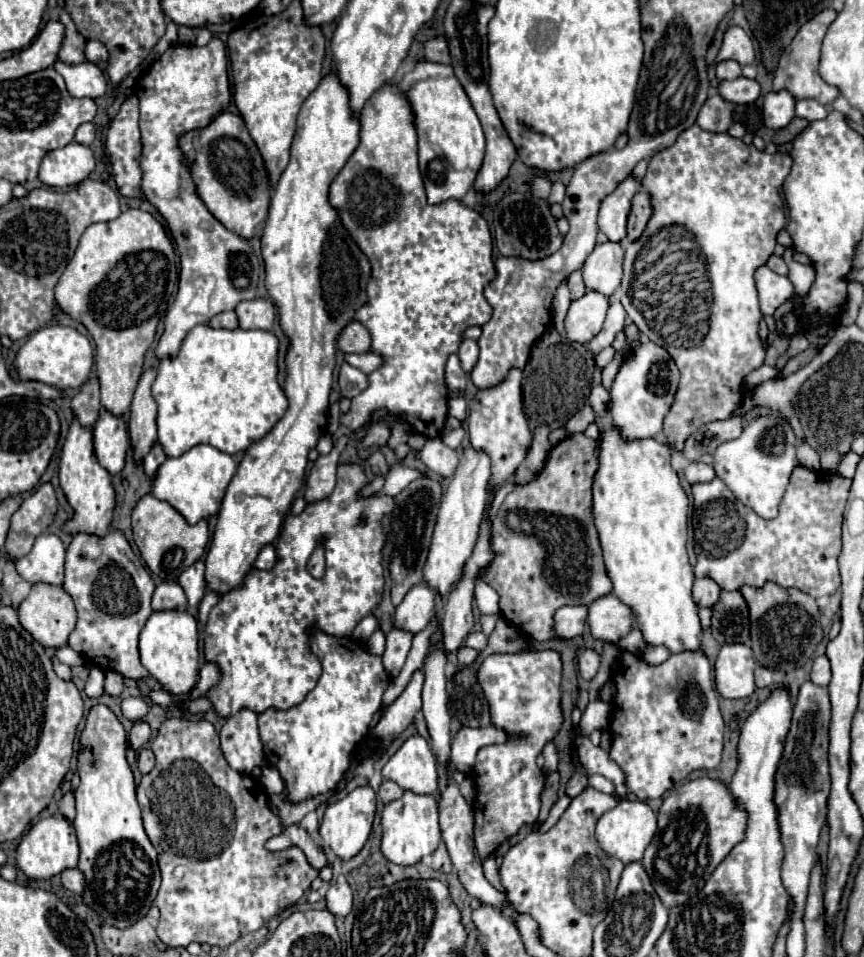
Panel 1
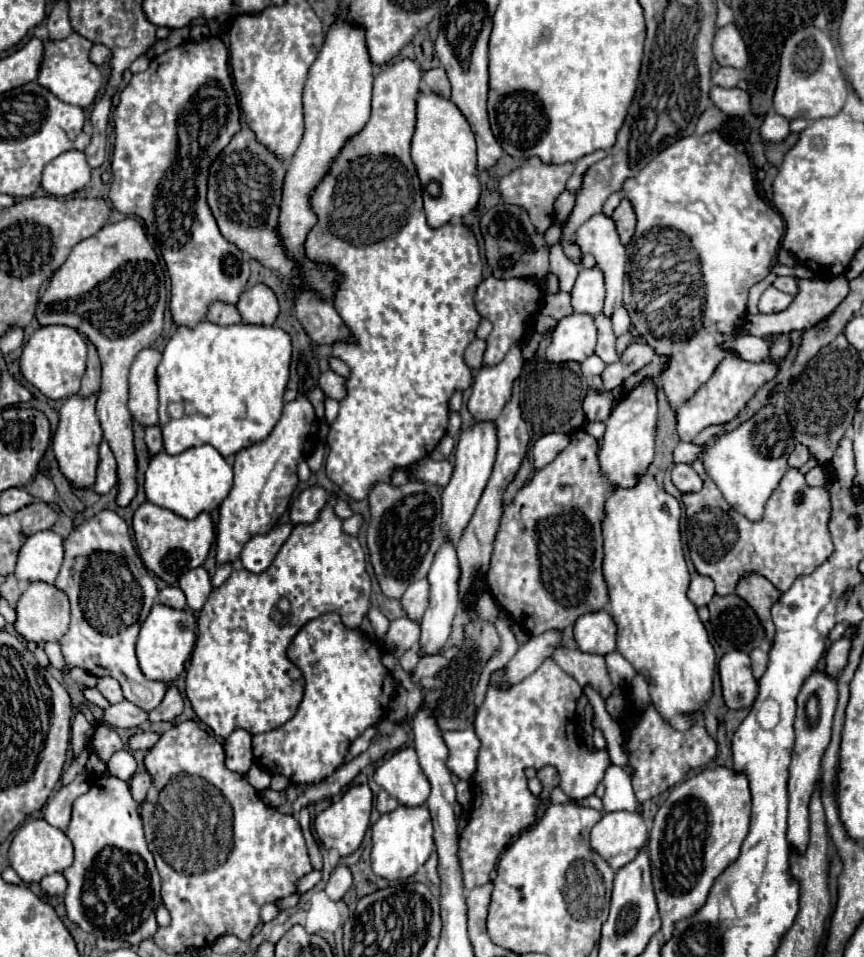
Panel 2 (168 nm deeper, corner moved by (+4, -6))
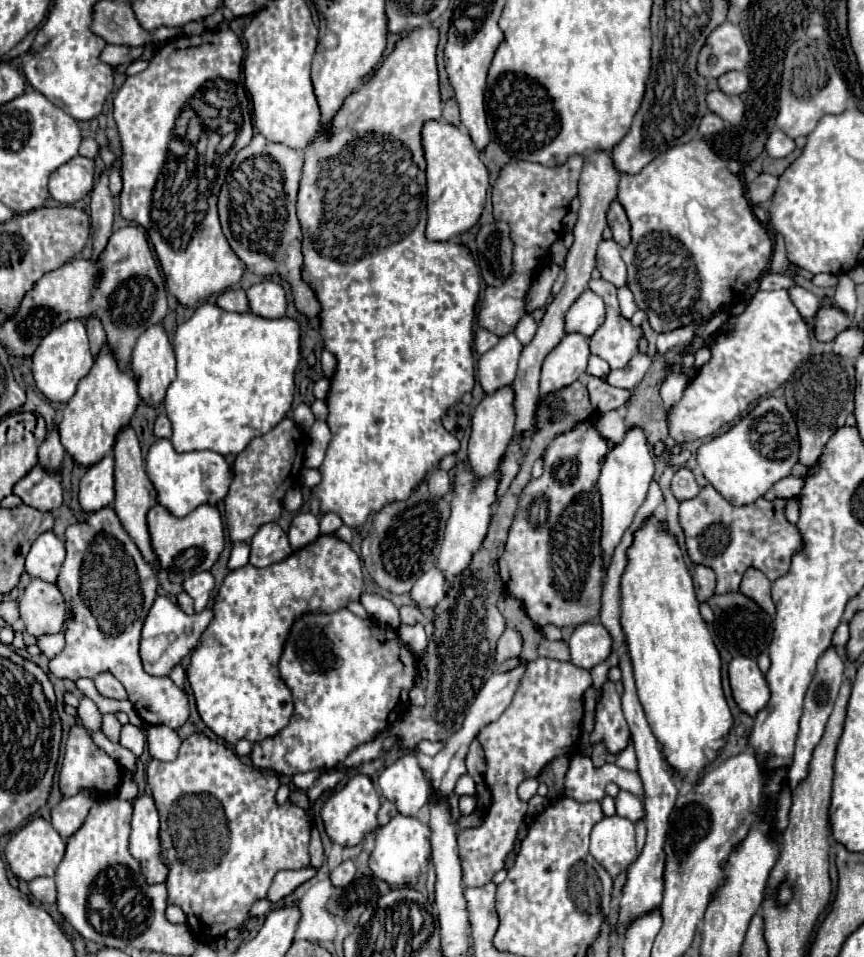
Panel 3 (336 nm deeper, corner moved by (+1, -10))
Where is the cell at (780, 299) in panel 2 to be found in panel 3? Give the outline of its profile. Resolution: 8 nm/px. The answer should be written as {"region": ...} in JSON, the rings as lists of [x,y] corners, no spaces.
{"region":[[[758,291],[746,305],[746,311],[738,317],[730,317],[722,327],[728,329],[726,335],[718,335],[712,345],[712,359],[698,369],[696,377],[684,391],[680,403],[672,409],[668,417],[668,431],[676,443],[690,443],[708,435],[714,435],[726,423],[732,423],[740,413],[744,413],[750,403],[764,397],[766,393],[778,389],[784,381],[792,377],[798,366],[810,356],[810,337],[808,325],[800,317],[798,309],[792,305],[788,291]]]}

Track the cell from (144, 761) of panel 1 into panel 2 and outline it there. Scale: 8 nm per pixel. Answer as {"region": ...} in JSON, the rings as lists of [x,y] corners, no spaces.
{"region":[[[139,771],[139,773],[135,773],[133,779],[129,781],[129,787],[131,787],[131,795],[133,795],[133,799],[141,805],[141,803],[145,801],[145,795],[147,795],[149,787],[151,787],[151,777],[149,777],[149,773],[147,773],[147,771]]]}

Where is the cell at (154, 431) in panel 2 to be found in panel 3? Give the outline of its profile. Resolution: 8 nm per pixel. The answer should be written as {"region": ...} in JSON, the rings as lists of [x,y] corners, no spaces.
{"region":[[[160,413],[158,419],[156,419],[156,423],[154,423],[154,435],[158,439],[170,439],[170,435],[172,435],[170,421],[168,421],[168,417],[164,413]]]}

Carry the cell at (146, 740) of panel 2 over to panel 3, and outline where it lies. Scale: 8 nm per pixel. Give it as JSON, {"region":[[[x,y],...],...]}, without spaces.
{"region":[[[150,725],[146,729],[146,735],[148,735],[148,751],[154,759],[160,759],[160,761],[176,759],[176,753],[182,741],[174,733],[174,729],[166,725]]]}

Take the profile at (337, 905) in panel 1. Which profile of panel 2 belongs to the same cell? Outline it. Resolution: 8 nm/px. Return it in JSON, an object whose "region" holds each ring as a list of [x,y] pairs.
{"region":[[[337,865],[337,867],[333,869],[329,881],[327,881],[325,893],[329,895],[329,899],[339,901],[339,899],[347,893],[347,889],[351,887],[351,881],[353,881],[353,879],[351,879],[349,867],[347,867],[347,865]]]}

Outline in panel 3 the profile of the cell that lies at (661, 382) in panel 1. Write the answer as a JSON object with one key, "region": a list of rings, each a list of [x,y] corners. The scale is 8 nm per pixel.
{"region":[[[630,427],[622,443],[614,445],[614,449],[606,455],[598,479],[598,489],[602,497],[602,551],[606,565],[610,561],[610,553],[614,551],[614,547],[634,521],[638,507],[644,503],[652,477],[654,477],[654,455],[650,443],[646,441],[646,433],[642,427]]]}

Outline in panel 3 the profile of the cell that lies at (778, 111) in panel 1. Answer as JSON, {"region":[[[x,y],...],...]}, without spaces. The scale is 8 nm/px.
{"region":[[[774,129],[766,141],[766,151],[770,157],[786,157],[792,149],[794,149],[794,139],[788,137],[784,131],[780,129]]]}

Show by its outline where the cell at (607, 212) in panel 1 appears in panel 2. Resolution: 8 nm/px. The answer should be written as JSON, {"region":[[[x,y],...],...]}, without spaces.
{"region":[[[601,213],[589,217],[589,219],[577,229],[577,245],[581,247],[583,253],[591,253],[591,255],[597,259],[597,265],[599,265],[603,277],[605,277],[605,289],[607,289],[603,313],[611,317],[613,311],[621,305],[623,285],[625,281],[625,267],[627,263],[625,247],[623,247],[621,241],[619,241],[619,235],[617,235],[617,231],[615,231],[613,219],[601,215]]]}

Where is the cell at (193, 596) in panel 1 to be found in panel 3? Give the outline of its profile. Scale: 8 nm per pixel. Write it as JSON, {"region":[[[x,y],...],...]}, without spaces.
{"region":[[[210,571],[196,573],[196,575],[188,577],[182,585],[184,585],[184,591],[194,599],[194,611],[200,613],[208,605],[212,589],[214,589],[214,577],[212,577],[212,573]]]}

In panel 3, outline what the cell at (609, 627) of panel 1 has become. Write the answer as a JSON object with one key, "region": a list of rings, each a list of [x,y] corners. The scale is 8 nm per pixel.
{"region":[[[600,623],[578,625],[568,645],[570,645],[572,663],[582,669],[592,669],[594,665],[600,665],[612,653],[612,637],[606,631],[606,627]]]}

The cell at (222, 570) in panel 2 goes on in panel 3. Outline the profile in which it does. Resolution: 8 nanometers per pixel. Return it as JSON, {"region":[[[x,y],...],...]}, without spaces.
{"region":[[[236,543],[228,561],[228,569],[234,571],[234,569],[244,567],[248,563],[248,557],[250,557],[250,547],[246,543]]]}

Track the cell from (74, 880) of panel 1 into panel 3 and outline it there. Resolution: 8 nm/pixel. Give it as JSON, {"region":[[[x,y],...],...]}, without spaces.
{"region":[[[40,877],[30,881],[30,893],[40,903],[56,903],[56,883],[52,877]]]}

